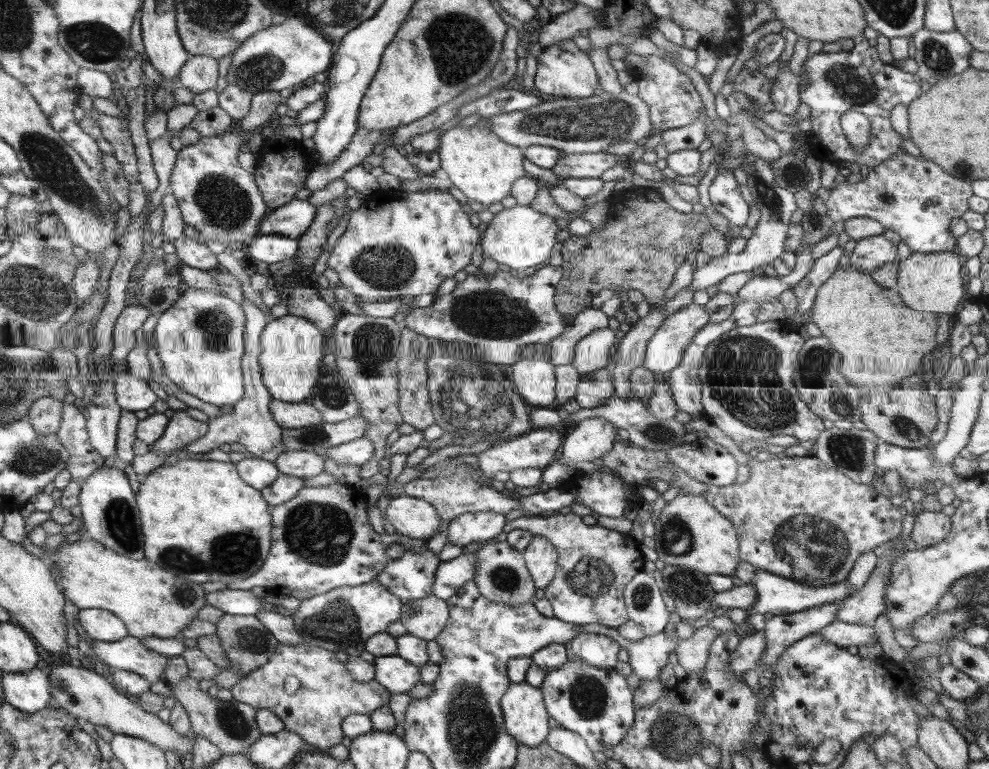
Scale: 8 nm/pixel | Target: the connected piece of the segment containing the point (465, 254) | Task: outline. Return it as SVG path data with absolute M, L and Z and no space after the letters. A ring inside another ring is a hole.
M377 189L375 193L366 196L358 210L349 213L349 220L347 221L345 231L337 238L336 244L331 248L330 255L327 259L327 267L337 272L339 283L349 293L355 295L355 303L357 304L364 302L387 302L387 300L399 299L404 296L415 298L421 295L429 295L433 297L434 293L438 291L438 288L447 279L453 279L455 272L463 270L471 262L471 254L473 254L475 246L477 246L477 240L479 240L477 228L471 226L471 222L467 220L467 215L461 211L461 206L447 191L427 189L422 192L406 194L401 189L389 191Z

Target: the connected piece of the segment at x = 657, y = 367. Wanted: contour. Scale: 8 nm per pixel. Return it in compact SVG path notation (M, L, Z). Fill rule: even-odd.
M689 303L676 312L667 315L663 322L652 332L651 338L646 340L646 347L642 366L652 374L666 375L672 368L679 366L681 357L698 330L708 323L708 312L703 306Z

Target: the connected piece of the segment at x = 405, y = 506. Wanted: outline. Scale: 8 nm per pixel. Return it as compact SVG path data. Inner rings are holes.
M405 494L392 497L385 506L383 516L400 535L425 541L439 524L433 505Z

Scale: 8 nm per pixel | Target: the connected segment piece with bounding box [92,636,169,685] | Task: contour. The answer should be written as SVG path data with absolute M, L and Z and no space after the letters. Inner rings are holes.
M133 636L111 643L93 639L92 650L95 658L106 663L111 670L135 672L150 685L157 680L165 681L164 670L169 658L145 649Z

